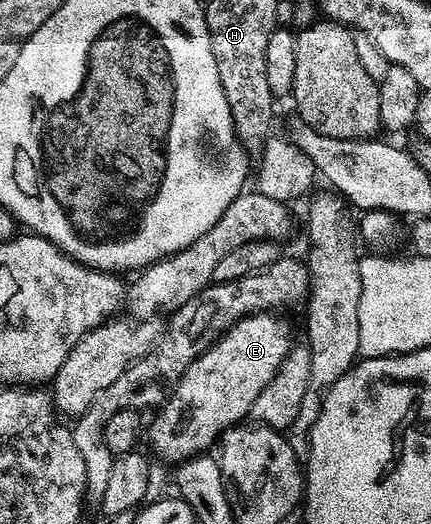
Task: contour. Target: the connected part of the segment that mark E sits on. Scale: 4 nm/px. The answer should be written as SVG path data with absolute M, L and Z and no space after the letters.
M255 312L251 316L241 318L229 331L218 338L207 352L203 352L193 361L191 368L183 372L173 394L166 400L165 405L156 411L153 423L147 426L147 442L153 445L153 450L165 462L180 464L186 458L195 458L206 453L205 450L212 442L216 443L221 435L232 426L242 421L241 417L249 414L251 404L255 404L255 396L271 384L271 380L277 375L279 364L289 355L291 341L289 342L289 326L281 318L276 318L276 313Z

